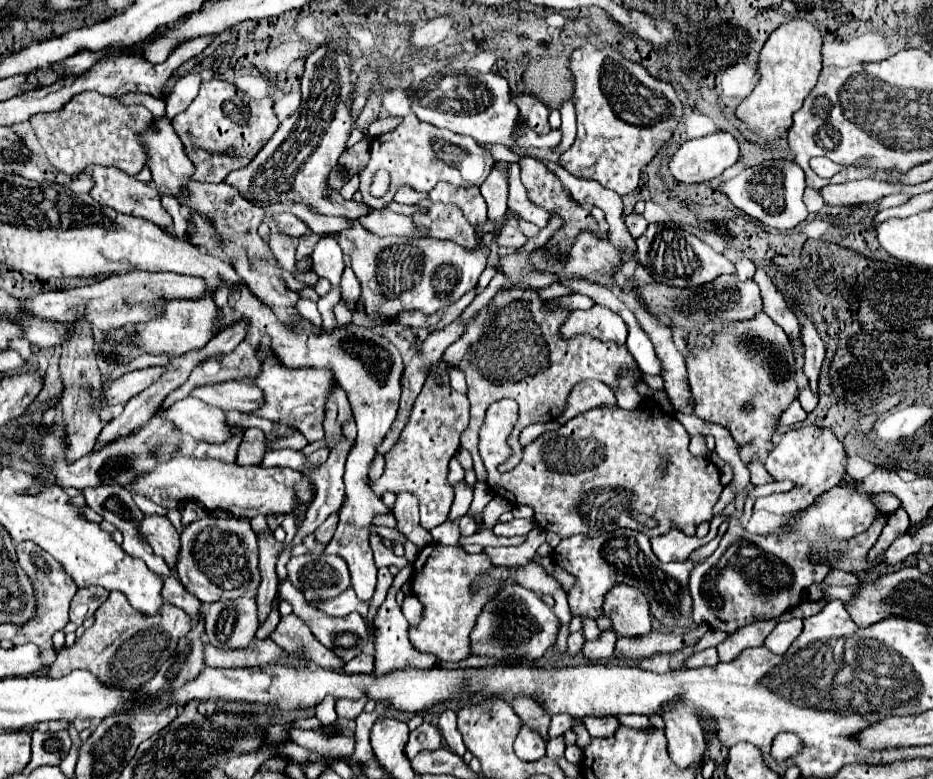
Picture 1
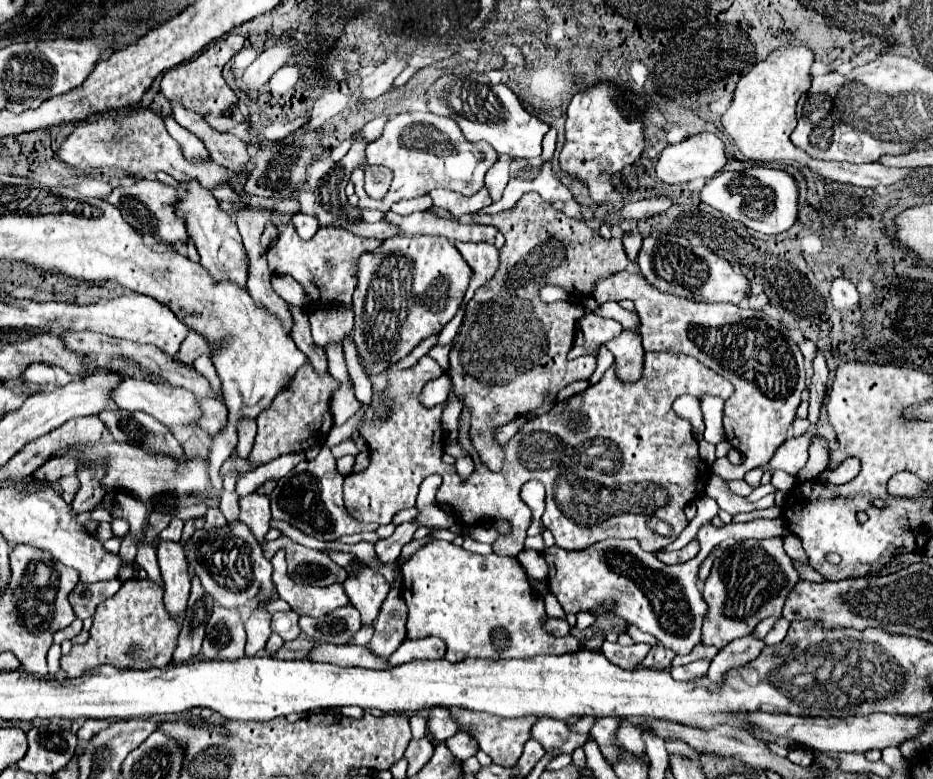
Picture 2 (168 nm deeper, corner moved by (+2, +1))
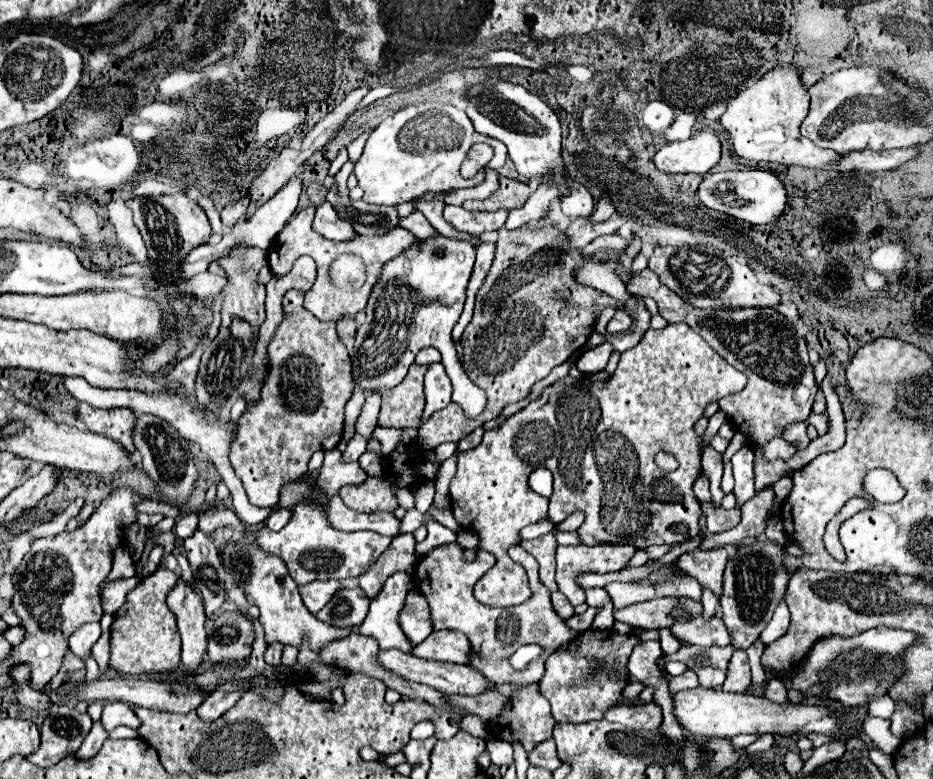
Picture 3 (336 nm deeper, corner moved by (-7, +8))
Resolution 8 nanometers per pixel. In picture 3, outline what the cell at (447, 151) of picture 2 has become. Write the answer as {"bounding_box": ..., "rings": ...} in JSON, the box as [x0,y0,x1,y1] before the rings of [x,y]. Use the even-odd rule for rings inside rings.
{"bounding_box":[354,104,506,206],"rings":[[[418,104],[398,110],[394,116],[382,120],[370,134],[366,148],[356,162],[354,174],[358,186],[364,188],[362,200],[370,204],[394,206],[400,202],[412,202],[424,192],[446,192],[450,188],[472,188],[482,184],[484,172],[464,180],[460,166],[468,156],[468,150],[476,142],[486,142],[494,148],[494,158],[488,168],[502,168],[506,162],[506,146],[496,138],[478,134],[466,116],[466,112],[450,104]],[[440,114],[448,114],[446,126],[440,126]]]}

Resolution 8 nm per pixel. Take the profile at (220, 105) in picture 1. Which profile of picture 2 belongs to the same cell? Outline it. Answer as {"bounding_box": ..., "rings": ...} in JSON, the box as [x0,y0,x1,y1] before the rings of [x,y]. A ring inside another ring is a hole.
{"bounding_box":[161,35,245,131],"rings":[[[225,35],[217,41],[213,41],[209,47],[205,47],[205,51],[185,63],[179,63],[177,67],[169,69],[164,73],[161,80],[161,91],[169,101],[181,101],[181,105],[189,111],[195,111],[197,115],[201,115],[213,129],[217,131],[229,131],[235,125],[243,123],[245,117],[239,111],[237,105],[237,95],[229,89],[229,85],[225,83],[221,69],[223,65],[243,47],[243,37],[241,35]]]}

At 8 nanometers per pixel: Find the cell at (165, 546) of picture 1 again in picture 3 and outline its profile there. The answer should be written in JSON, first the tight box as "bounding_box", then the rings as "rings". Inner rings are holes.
{"bounding_box":[168,578,206,672],"rings":[[[182,578],[168,594],[168,608],[174,612],[178,630],[182,634],[182,666],[194,672],[206,650],[206,614],[198,592]]]}

